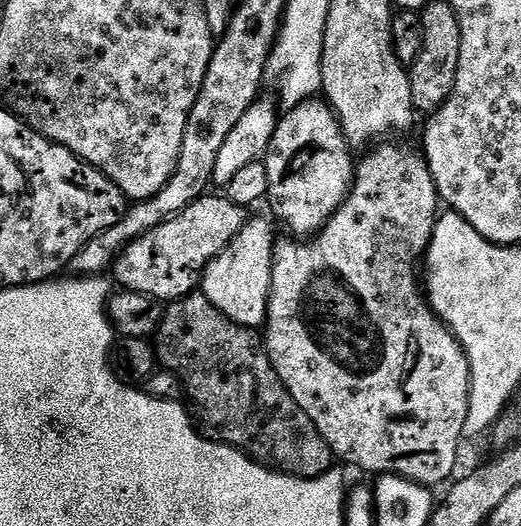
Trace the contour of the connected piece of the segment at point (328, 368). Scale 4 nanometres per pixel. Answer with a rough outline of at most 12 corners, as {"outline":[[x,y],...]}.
{"outline":[[375,145],[275,245],[264,345],[339,463],[451,481],[470,365],[420,263],[425,157]]}

